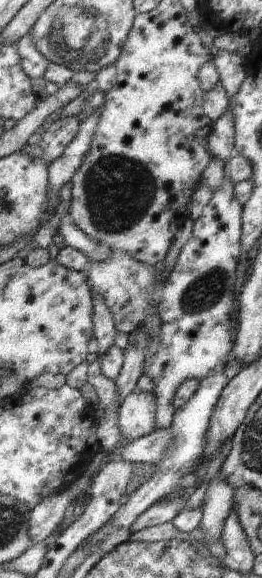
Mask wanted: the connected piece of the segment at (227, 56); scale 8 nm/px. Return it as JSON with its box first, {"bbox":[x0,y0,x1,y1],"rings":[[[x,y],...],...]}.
{"bbox":[212,49,245,98],"rings":[[[224,49],[218,50],[215,57],[212,57],[213,65],[218,72],[218,83],[223,86],[228,98],[233,97],[239,91],[245,79],[243,60],[237,53]]]}

